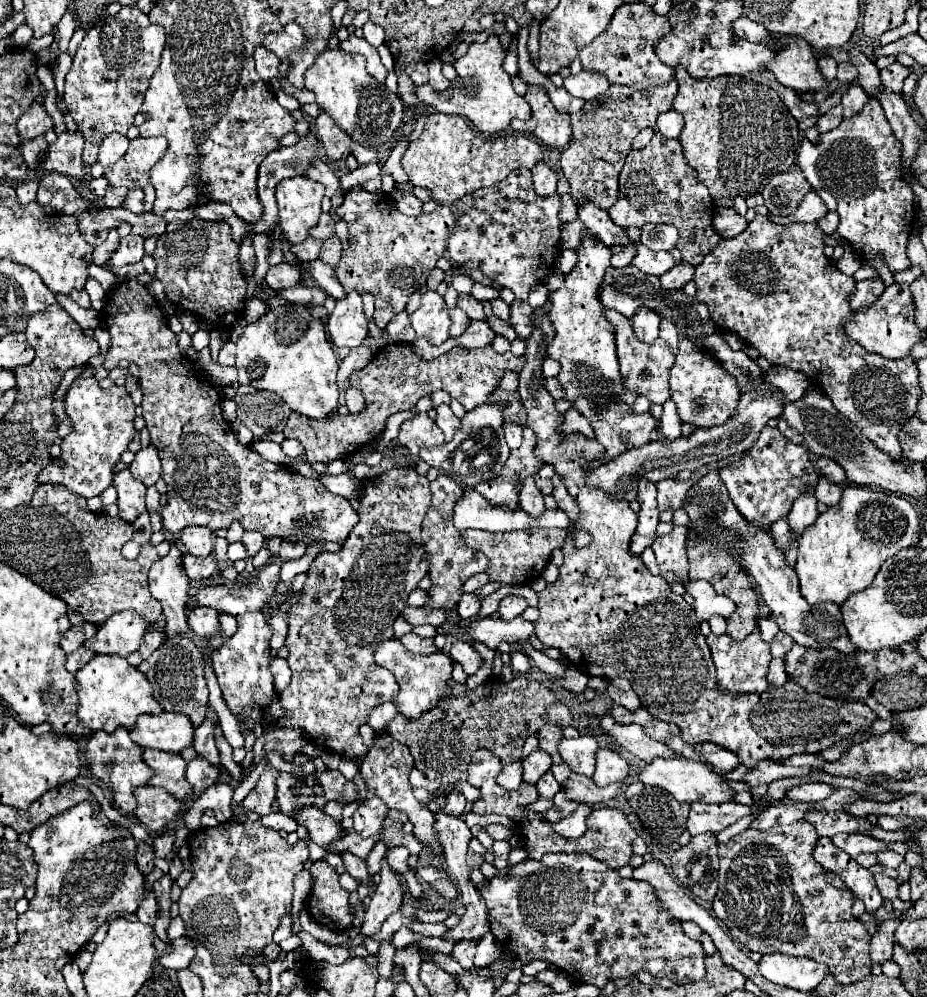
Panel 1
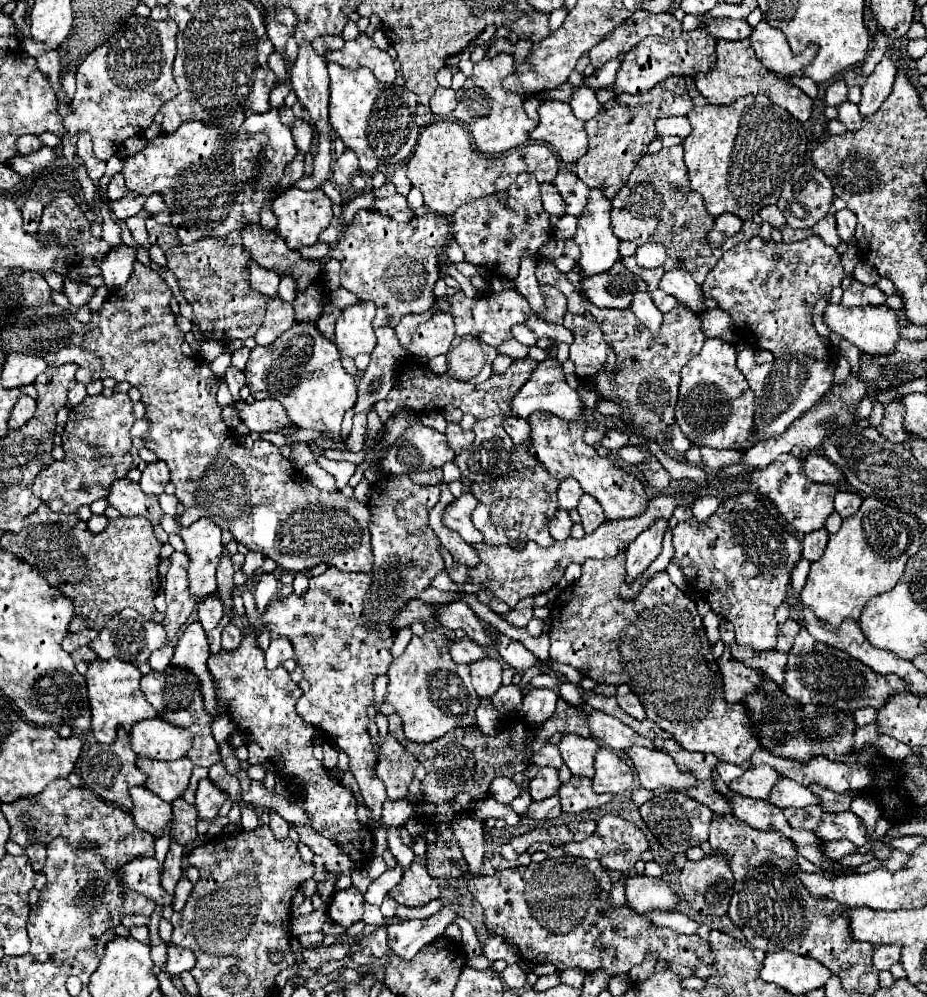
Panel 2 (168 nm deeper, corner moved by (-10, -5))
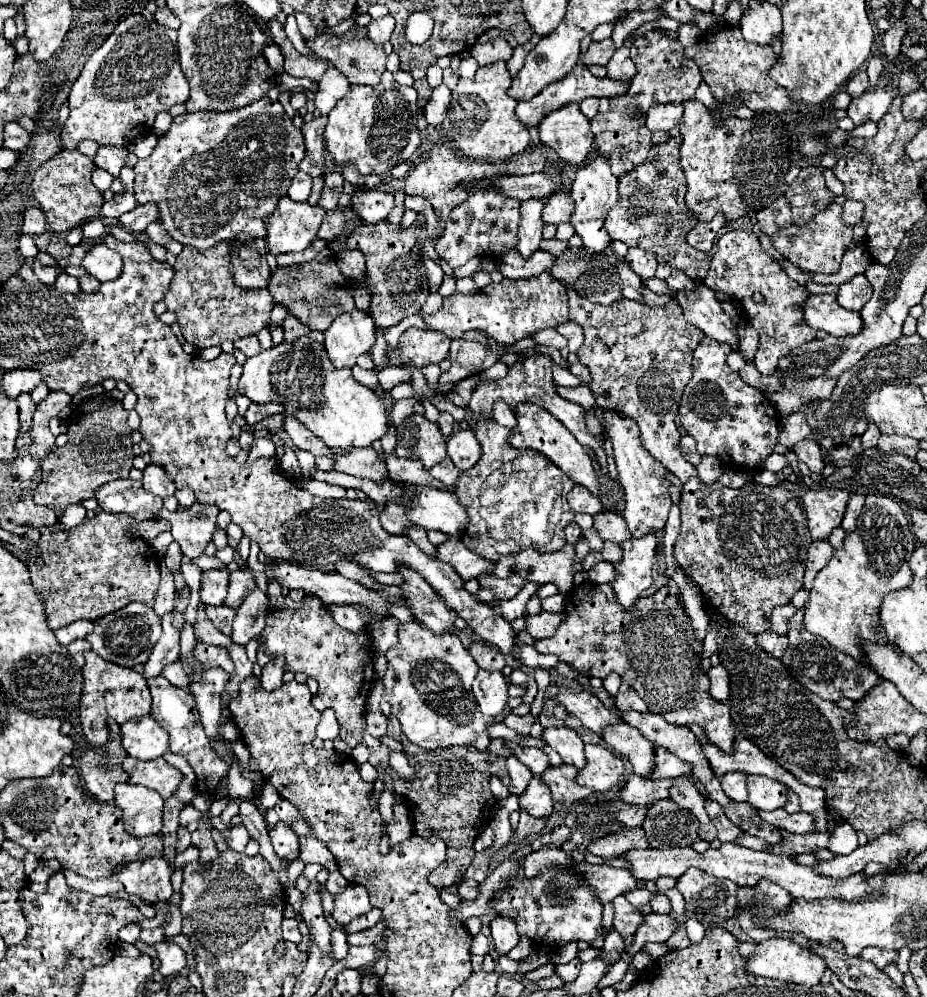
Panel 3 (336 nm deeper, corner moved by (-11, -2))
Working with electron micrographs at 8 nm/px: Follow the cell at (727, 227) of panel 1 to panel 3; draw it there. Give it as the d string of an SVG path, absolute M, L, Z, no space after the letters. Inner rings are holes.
M720 212L720 214L716 214L710 222L698 222L698 224L688 232L686 240L688 240L690 246L694 246L694 248L698 248L698 250L702 250L702 252L710 252L710 250L712 250L712 244L714 244L714 238L716 238L718 230L724 228L724 224L726 224L726 220L724 220L724 216L722 216L722 212Z

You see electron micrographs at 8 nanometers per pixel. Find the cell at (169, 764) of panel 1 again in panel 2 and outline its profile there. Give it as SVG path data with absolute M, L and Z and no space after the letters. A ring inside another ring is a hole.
M137 757L137 767L147 775L145 787L167 803L183 795L183 791L189 787L189 777L193 771L193 763L187 757L177 761L155 761Z

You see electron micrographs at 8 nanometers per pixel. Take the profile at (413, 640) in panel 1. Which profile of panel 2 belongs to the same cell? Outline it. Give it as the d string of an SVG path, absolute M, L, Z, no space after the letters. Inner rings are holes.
M461 639L451 645L451 657L455 663L473 663L473 659L487 657L487 649L471 639Z

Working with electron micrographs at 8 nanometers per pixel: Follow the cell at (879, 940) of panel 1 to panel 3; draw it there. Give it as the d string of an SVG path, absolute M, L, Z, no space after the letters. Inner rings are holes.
M870 948L862 950L862 954L860 954L860 956L866 960L866 954L868 954L868 958L870 958L870 960L872 960L872 962L880 968L880 970L882 970L884 966L888 966L890 962L896 962L896 960L898 960L898 952L894 952L894 950L892 950L892 952L886 952L886 950L876 950L876 954L872 954L872 956L870 956L870 952L868 952L868 950L870 950Z

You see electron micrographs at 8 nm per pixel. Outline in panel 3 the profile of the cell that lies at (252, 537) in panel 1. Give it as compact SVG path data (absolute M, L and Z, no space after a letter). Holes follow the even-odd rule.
M240 568L230 574L230 586L228 586L228 596L224 604L230 608L238 608L252 590L256 590L256 580L252 570Z

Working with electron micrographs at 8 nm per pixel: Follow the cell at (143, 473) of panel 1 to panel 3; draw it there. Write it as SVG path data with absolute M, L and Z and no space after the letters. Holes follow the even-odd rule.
M148 464L144 468L144 478L142 478L142 484L146 488L146 492L150 494L156 494L160 498L166 498L170 494L174 494L174 482L166 476L166 470L158 464Z

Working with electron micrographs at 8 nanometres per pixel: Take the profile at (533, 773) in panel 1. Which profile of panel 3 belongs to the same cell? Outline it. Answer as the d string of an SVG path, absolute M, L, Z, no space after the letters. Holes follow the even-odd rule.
M532 776L528 788L520 796L520 808L528 810L532 816L550 816L552 814L552 796L550 788L542 784L540 776Z

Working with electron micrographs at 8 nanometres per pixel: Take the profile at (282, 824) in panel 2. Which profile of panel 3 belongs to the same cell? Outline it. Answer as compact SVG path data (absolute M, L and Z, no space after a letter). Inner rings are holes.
M278 822L274 828L270 828L270 840L272 840L272 846L274 846L274 852L280 856L280 858L286 858L286 860L294 860L298 858L298 836L294 834L292 826L286 824L286 822Z

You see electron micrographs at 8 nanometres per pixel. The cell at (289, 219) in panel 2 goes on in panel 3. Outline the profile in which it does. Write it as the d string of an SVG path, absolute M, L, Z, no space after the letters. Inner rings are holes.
M282 196L274 214L266 218L266 240L274 256L298 252L310 246L324 220L326 210L308 202L294 202Z

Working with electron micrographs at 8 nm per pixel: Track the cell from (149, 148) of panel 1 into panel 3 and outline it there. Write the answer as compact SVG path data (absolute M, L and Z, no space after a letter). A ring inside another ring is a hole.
M270 98L256 100L234 112L180 114L172 120L168 132L158 138L154 152L134 166L134 192L140 204L154 202L160 206L160 222L174 240L198 250L206 250L216 242L230 240L238 234L266 238L266 216L270 216L278 206L278 200L286 196L302 158L304 138L300 128L292 124L284 106Z

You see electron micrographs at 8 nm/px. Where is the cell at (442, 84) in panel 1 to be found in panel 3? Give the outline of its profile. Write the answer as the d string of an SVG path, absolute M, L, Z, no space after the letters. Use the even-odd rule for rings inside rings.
M440 84L432 90L432 96L424 108L424 116L426 116L428 124L432 124L432 126L442 124L448 108L450 108L450 100L452 100L452 92L444 84Z

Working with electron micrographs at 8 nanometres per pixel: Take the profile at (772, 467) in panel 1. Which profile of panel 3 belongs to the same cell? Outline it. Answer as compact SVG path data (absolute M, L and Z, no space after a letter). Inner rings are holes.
M842 488L802 490L800 504L808 516L808 528L812 532L812 540L828 538L832 528L840 526L846 510L846 502L848 502L848 492Z

